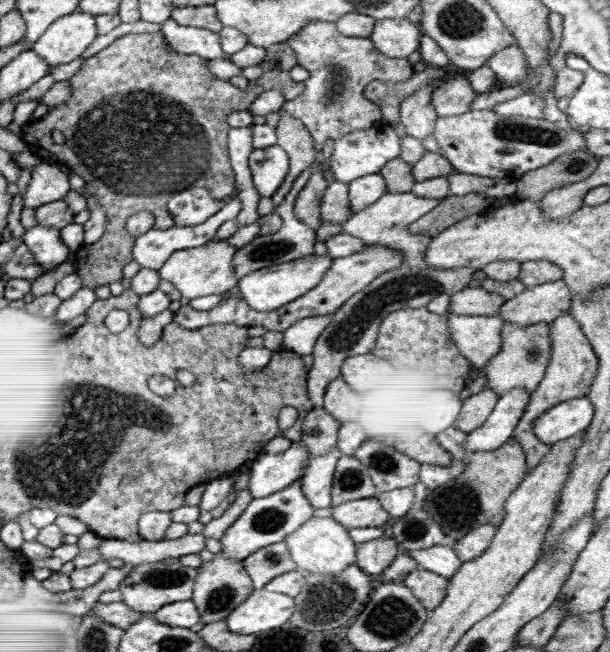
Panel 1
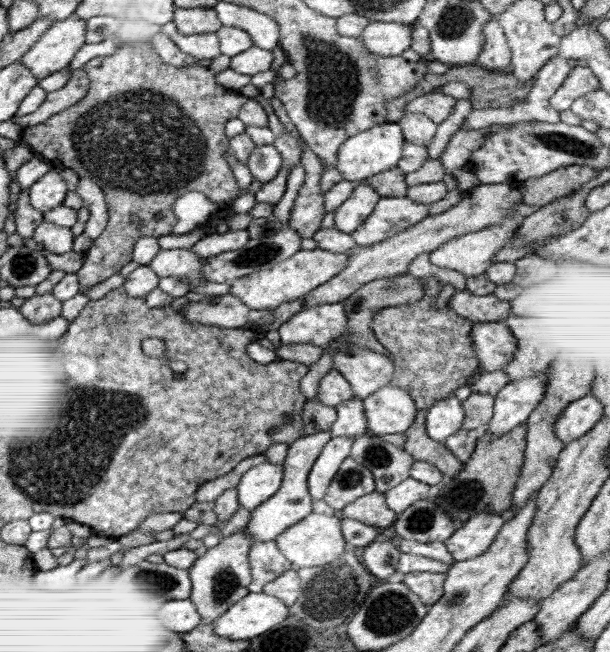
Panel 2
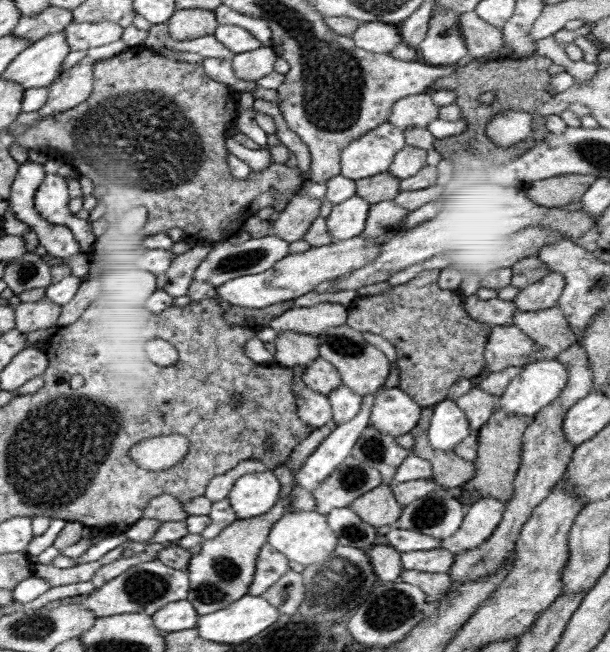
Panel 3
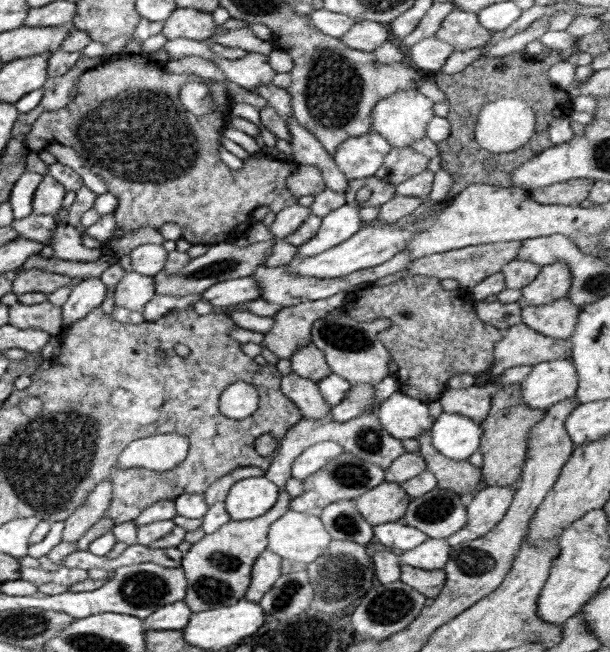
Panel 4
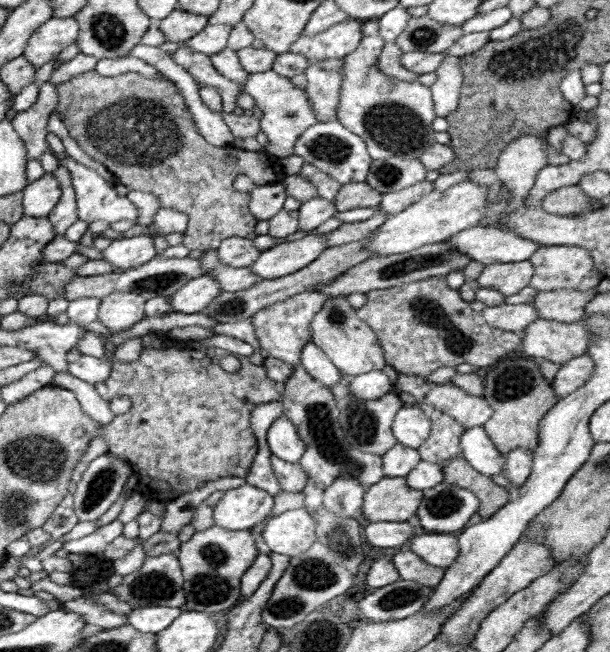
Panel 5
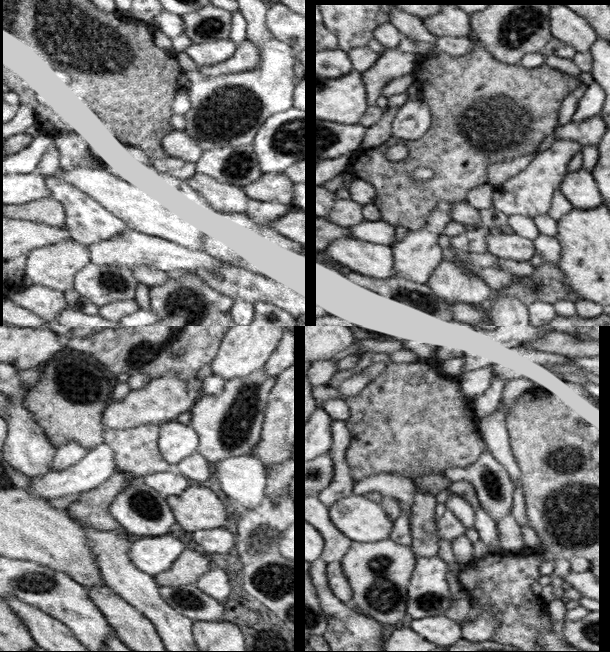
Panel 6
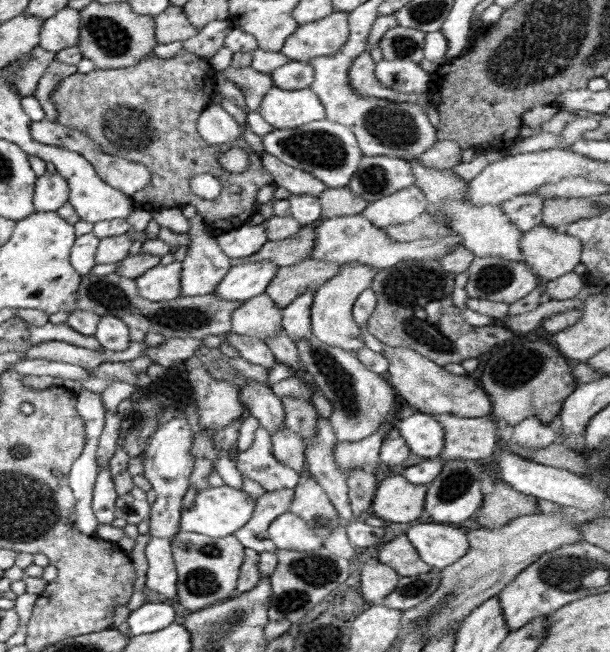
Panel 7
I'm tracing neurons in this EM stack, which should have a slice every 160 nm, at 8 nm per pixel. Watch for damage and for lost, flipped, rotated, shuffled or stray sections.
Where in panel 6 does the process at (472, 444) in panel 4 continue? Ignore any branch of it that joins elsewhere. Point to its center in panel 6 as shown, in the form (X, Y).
(96, 466)

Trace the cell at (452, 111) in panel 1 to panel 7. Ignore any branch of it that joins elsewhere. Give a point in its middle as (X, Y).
(383, 128)

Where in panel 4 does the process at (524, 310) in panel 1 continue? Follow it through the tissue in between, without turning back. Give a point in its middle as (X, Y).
(553, 284)

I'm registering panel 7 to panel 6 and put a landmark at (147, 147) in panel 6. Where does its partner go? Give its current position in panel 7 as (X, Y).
(471, 157)

